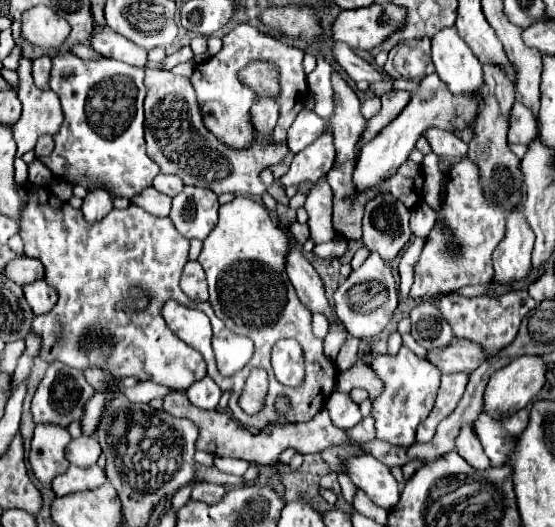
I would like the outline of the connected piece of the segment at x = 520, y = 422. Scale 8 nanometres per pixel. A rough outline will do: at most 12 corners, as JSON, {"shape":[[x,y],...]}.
{"shape":[[528,409],[502,421],[486,413],[474,431],[492,467],[510,461]]}

